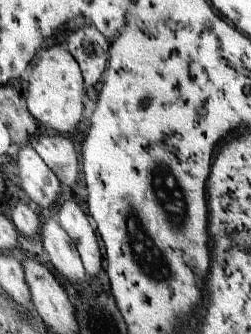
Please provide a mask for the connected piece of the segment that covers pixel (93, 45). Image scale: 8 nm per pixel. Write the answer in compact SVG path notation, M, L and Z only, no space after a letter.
M96 27L78 29L70 35L70 55L78 61L88 85L96 85L108 65L108 41Z

